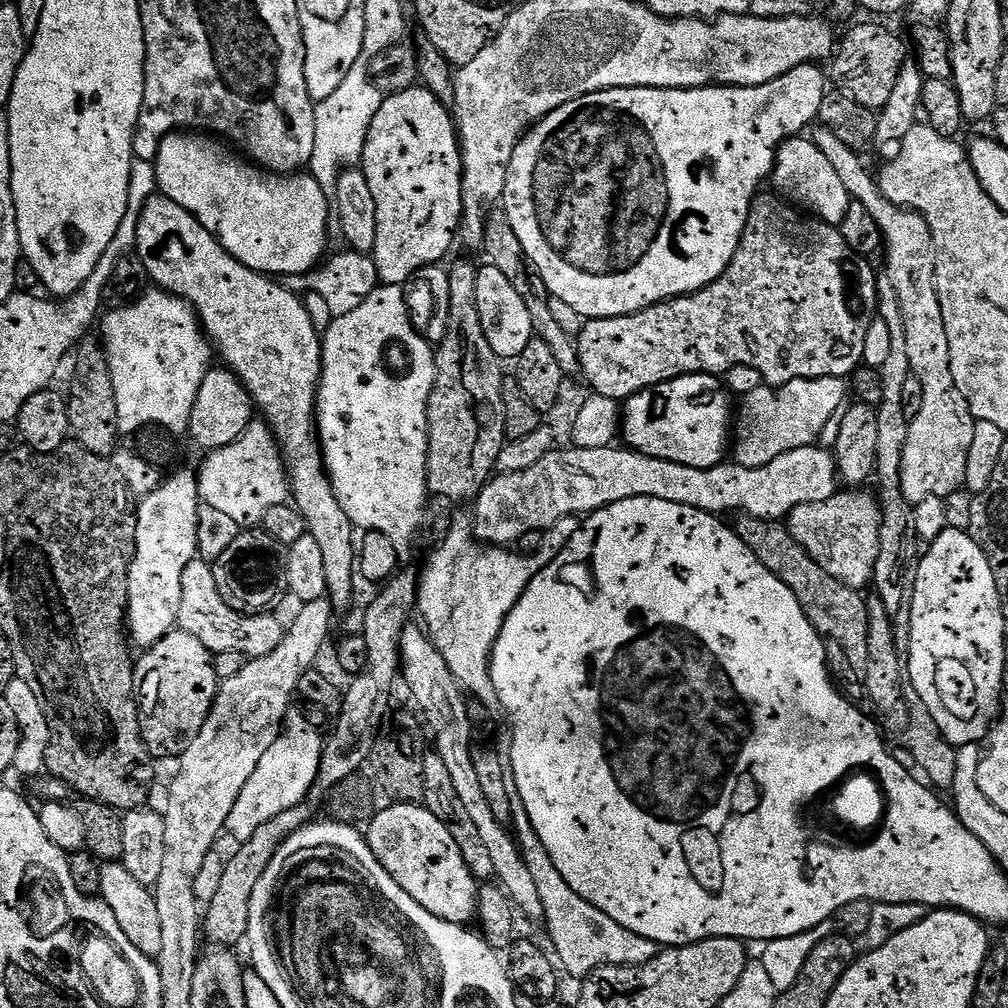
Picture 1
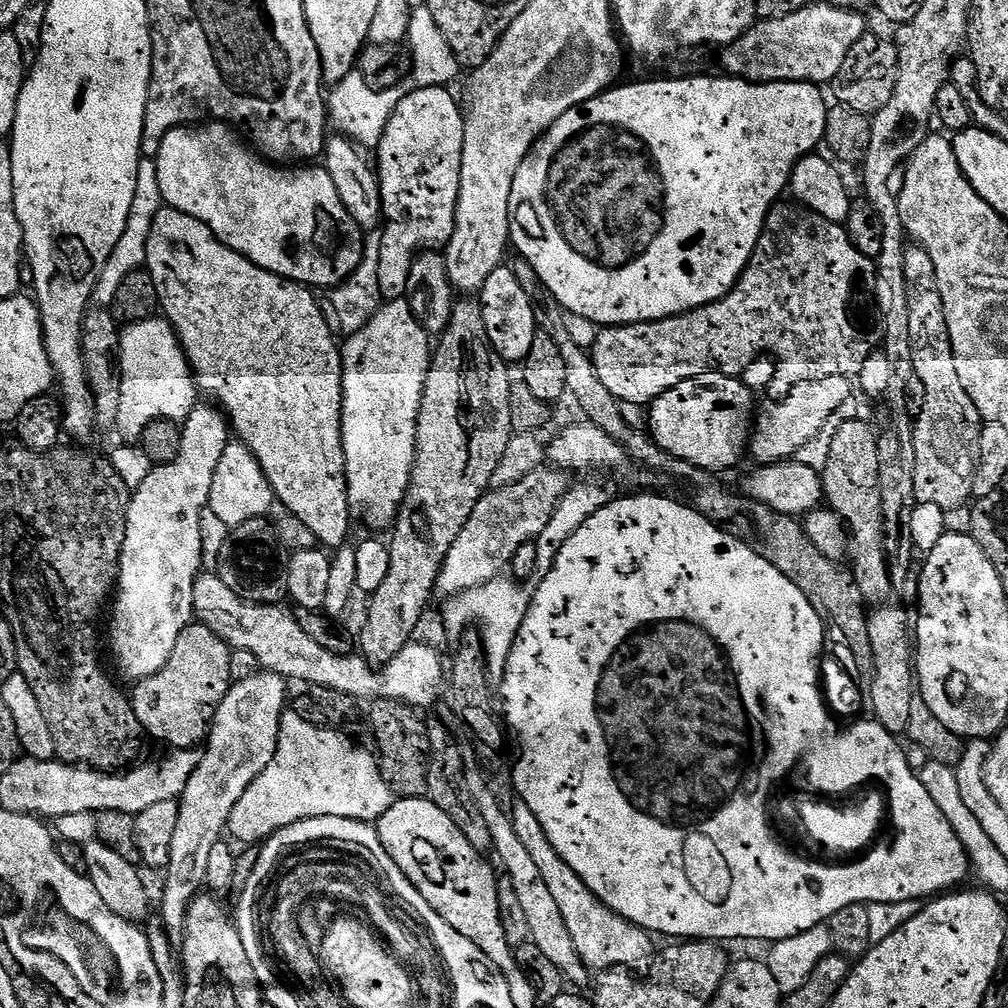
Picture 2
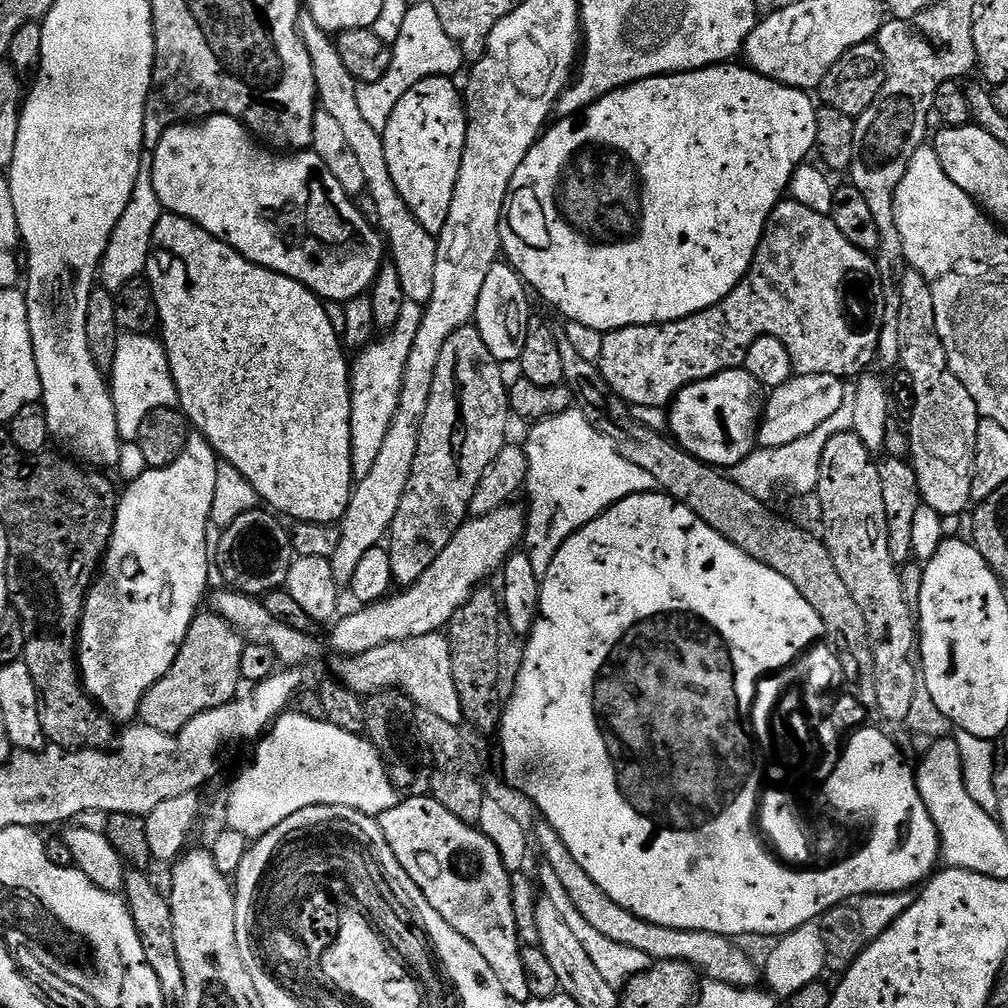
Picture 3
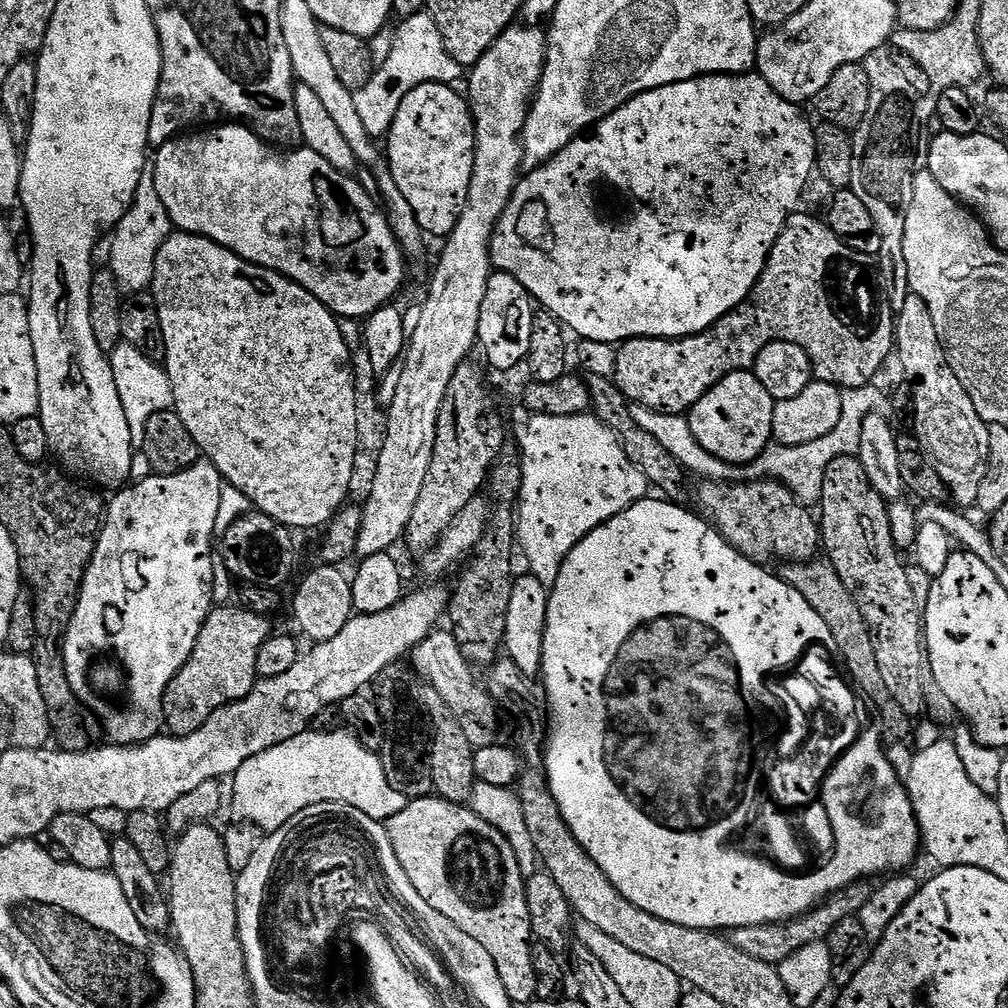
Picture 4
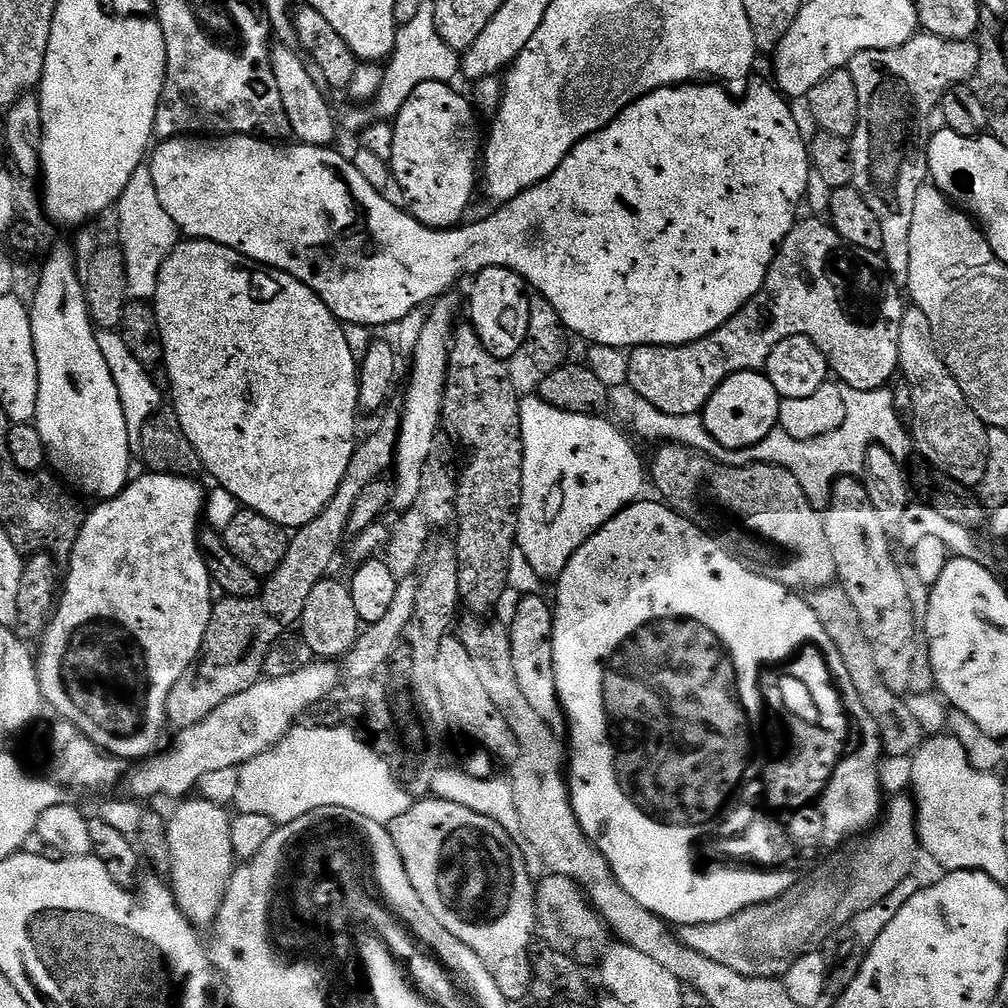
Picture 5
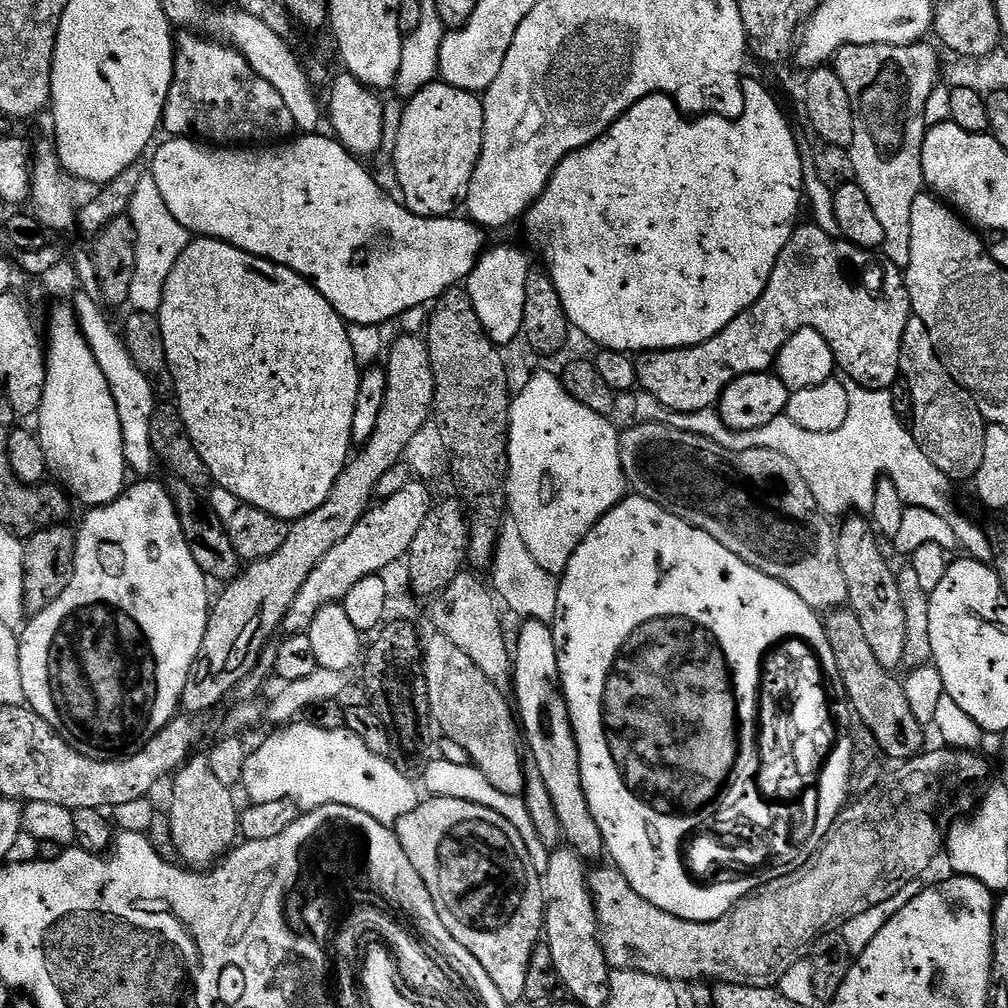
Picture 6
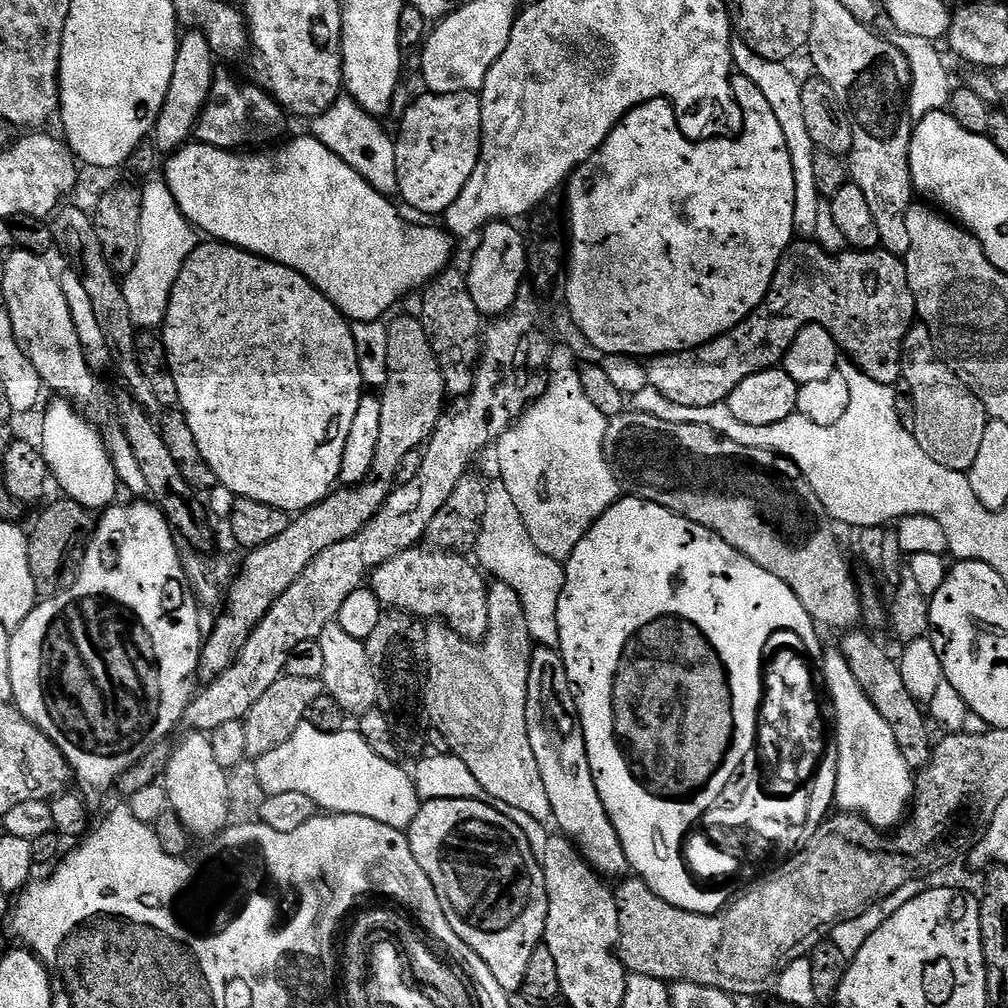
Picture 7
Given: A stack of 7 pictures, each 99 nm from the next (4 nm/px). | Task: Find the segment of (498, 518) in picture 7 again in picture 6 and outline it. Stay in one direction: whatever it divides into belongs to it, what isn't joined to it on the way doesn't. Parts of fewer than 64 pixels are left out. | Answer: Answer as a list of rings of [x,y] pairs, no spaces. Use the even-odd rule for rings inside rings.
[[[508,522],[501,527],[490,575],[492,575],[491,587],[507,611],[509,608],[510,611],[517,612],[524,620],[552,622],[557,619],[558,590],[560,589],[557,577],[542,570],[542,566],[534,562],[530,550],[526,550],[526,542],[522,542],[522,533],[514,523]]]

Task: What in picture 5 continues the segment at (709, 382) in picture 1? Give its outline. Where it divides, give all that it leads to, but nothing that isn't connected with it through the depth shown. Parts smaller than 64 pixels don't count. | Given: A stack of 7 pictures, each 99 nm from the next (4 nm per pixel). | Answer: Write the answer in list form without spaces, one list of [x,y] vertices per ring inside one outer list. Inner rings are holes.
[[[763,371],[736,372],[727,376],[706,402],[704,425],[712,437],[727,448],[749,448],[766,438],[780,423],[780,395]]]

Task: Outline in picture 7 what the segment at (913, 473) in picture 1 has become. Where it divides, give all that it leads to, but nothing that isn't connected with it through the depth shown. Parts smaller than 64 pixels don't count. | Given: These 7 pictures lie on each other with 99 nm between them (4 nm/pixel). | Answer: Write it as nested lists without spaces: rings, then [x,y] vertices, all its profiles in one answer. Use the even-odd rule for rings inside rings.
[[[913,323],[906,334],[902,380],[907,391],[912,393],[916,407],[914,435],[918,446],[922,446],[934,462],[942,462],[942,466],[950,470],[968,473],[978,458],[978,450],[982,450],[982,437],[986,435],[990,417],[978,397],[948,369],[932,338],[932,331],[925,324]]]

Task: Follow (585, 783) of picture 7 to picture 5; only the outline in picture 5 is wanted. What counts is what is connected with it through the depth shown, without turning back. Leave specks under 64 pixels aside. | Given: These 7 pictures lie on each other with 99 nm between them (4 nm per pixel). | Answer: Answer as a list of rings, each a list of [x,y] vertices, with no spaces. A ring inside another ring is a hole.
[[[543,595],[520,596],[516,613],[510,623],[510,650],[514,654],[514,674],[518,674],[518,686],[522,695],[530,701],[538,718],[546,722],[557,734],[566,728],[564,708],[558,698],[558,682],[554,678],[554,650],[552,649],[552,617],[554,608],[543,600]]]

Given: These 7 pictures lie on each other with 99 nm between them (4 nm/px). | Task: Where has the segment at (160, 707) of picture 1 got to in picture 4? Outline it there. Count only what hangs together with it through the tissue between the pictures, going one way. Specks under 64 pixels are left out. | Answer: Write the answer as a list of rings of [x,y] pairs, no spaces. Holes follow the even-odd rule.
[[[237,606],[237,608],[213,607],[204,619],[204,625],[197,634],[188,660],[178,670],[176,676],[169,681],[168,688],[164,691],[163,715],[165,717],[168,715],[180,727],[177,729],[191,730],[195,728],[213,708],[220,708],[224,704],[231,704],[234,700],[241,700],[252,689],[258,679],[256,674],[258,650],[262,646],[262,642],[266,642],[266,638],[273,635],[274,632],[274,628],[268,625],[268,620],[267,615],[243,606]]]

